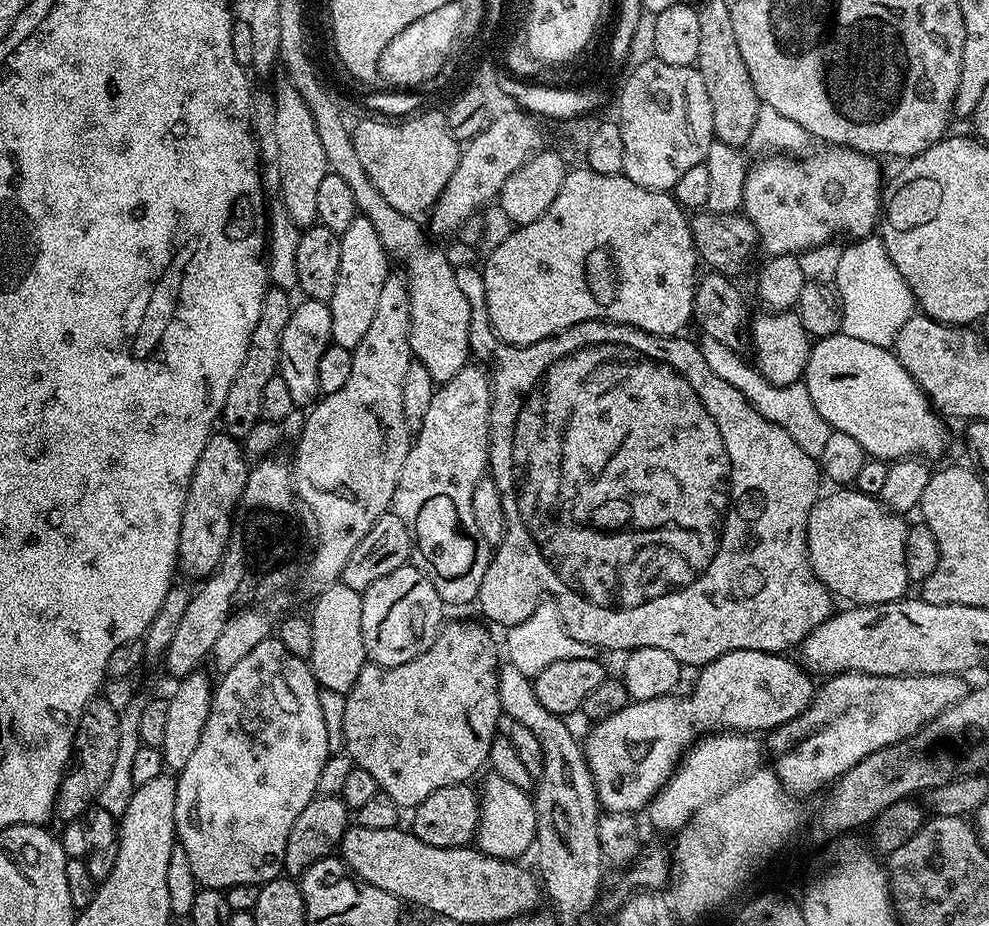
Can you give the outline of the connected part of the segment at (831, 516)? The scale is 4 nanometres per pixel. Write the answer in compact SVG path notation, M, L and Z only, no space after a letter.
M840 486L829 494L821 495L810 510L808 519L808 561L816 577L833 597L840 596L849 605L885 604L905 599L904 592L910 587L906 570L906 538L909 525L904 524L905 517L893 514L874 496L856 491L852 486Z

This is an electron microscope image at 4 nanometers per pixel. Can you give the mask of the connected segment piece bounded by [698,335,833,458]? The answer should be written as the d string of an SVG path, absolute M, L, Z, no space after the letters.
M701 335L698 343L702 358L706 358L706 366L710 366L710 370L714 370L714 374L718 374L722 382L730 382L730 386L734 386L734 390L738 390L742 398L750 401L754 410L762 414L762 418L780 424L782 430L786 430L786 434L790 434L790 438L794 438L794 442L798 442L798 446L806 450L806 454L819 458L822 450L826 450L826 442L830 439L833 429L826 422L826 418L818 414L818 409L810 398L810 390L804 383L797 382L786 386L771 384L749 361L747 364L743 360L740 352L730 350L730 346L722 346L722 342L706 335Z

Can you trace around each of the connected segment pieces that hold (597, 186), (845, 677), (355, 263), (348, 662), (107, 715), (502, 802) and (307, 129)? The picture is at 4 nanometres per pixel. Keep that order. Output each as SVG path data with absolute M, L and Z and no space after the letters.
M587 166L579 167L573 172L571 169L565 175L562 190L558 190L558 198L550 202L550 207L547 208L546 214L542 214L542 218L534 218L534 222L513 227L509 237L500 246L487 253L488 261L482 265L482 273L485 282L485 310L489 314L492 328L503 343L521 346L549 340L562 330L578 326L587 320L608 320L611 324L625 324L655 336L675 336L683 333L683 328L692 320L698 279L698 271L696 272L698 253L694 246L694 238L690 234L689 213L681 208L671 191L650 190L646 186L638 186L638 182L630 182L630 178L622 174L619 176L598 174Z
M837 672L825 680L802 714L766 736L767 751L771 759L776 759L774 771L780 785L796 798L816 791L822 784L831 785L874 750L910 738L970 691L963 675L950 674L879 676Z
M359 214L354 218L354 222L350 222L350 227L340 233L340 245L342 259L338 266L338 286L334 286L332 299L327 301L328 309L332 311L331 343L338 347L354 349L358 342L362 342L366 330L370 330L370 321L374 318L382 286L386 283L390 271L390 252L382 238L378 238L374 222Z
M343 582L329 584L315 597L316 605L310 611L314 630L314 650L310 650L308 663L316 683L326 690L348 693L358 682L368 660L366 646L362 642L362 595L350 590Z
M93 698L86 710L82 710L82 718L76 727L76 737L72 743L72 759L70 767L60 781L60 789L56 795L55 819L64 820L65 825L75 824L91 810L99 801L102 786L110 779L110 770L114 770L114 761L118 754L118 726L120 714L109 702L102 698Z
M489 771L488 777L478 784L478 819L476 822L475 847L499 860L519 861L519 856L529 855L536 842L536 801L525 789L506 782L497 772Z
M281 82L276 88L273 112L281 175L278 200L284 205L286 214L294 218L299 228L302 230L310 228L317 223L318 185L322 183L322 178L326 178L329 171L326 154L322 151L322 141L318 138L318 130L314 130L314 114L310 114L310 106L302 102L298 90L294 90L294 86L287 82Z

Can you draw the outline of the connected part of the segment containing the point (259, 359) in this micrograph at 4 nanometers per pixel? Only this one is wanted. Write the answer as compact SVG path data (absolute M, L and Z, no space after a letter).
M269 287L262 298L262 314L258 314L258 326L254 326L254 334L250 334L250 346L246 346L246 358L242 358L242 366L238 366L238 374L234 374L234 382L230 386L230 394L226 394L224 408L220 411L219 423L223 431L230 436L243 438L254 430L260 419L262 410L262 390L266 382L280 370L280 351L282 350L282 330L286 330L286 322L290 322L290 314L294 307L289 293L282 288Z

